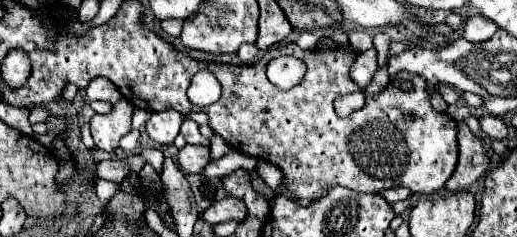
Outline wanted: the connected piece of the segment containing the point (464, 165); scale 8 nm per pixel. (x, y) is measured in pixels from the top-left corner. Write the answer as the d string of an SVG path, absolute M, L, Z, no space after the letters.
M457 121L457 143L459 143L459 161L455 173L447 181L447 191L465 191L469 189L485 171L489 171L489 149L481 137L471 135L465 121Z

